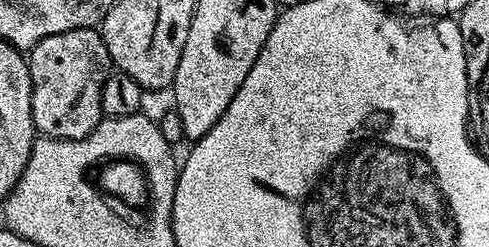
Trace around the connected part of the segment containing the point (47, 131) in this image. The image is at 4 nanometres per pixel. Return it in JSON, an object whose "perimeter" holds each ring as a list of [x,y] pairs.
{"perimeter":[[[95,29],[61,31],[61,35],[49,35],[29,50],[31,67],[31,106],[36,130],[45,137],[60,137],[66,141],[90,138],[98,130],[103,117],[101,87],[108,73],[112,72],[111,56],[103,42],[102,32]]]}

